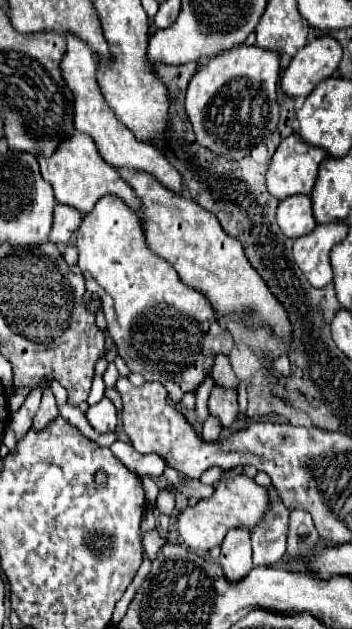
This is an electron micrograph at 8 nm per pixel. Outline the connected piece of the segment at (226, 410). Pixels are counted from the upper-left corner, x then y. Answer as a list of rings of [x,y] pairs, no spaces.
[[[215,386],[209,396],[209,412],[219,418],[223,428],[229,428],[237,418],[237,392]]]

